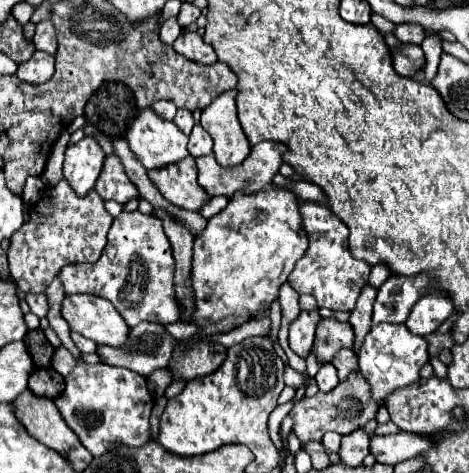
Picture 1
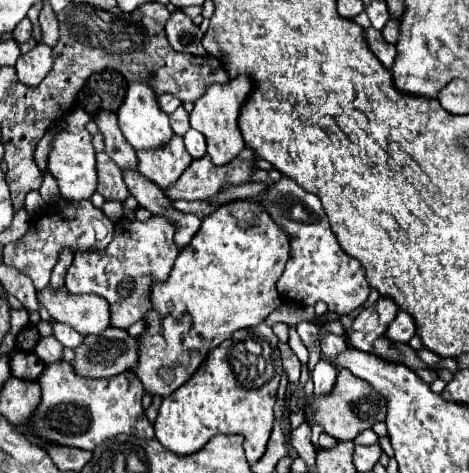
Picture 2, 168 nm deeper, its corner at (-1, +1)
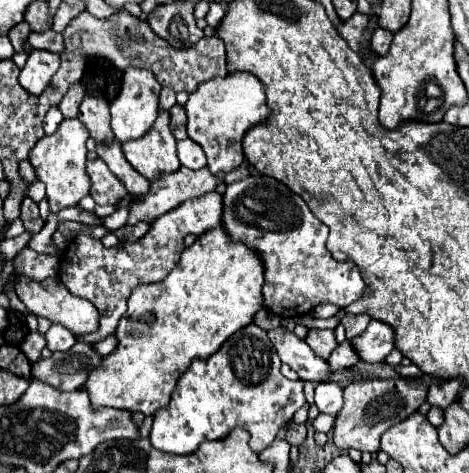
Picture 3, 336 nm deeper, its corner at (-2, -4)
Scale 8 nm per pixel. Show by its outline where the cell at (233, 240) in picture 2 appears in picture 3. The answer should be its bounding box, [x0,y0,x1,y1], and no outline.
[82,226,264,416]

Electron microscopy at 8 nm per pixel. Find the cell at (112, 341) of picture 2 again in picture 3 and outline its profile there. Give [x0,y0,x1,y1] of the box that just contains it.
[30,342,102,392]

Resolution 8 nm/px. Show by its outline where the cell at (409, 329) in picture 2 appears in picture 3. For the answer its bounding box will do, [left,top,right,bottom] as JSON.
[350,320,394,362]

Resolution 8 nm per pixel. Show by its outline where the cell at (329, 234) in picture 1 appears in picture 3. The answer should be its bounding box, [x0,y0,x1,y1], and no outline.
[222,174,366,318]

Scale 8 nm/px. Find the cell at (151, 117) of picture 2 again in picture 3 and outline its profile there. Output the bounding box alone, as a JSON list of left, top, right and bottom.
[110,68,160,142]

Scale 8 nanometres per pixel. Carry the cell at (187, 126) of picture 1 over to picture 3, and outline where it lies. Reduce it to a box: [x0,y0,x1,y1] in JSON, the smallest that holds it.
[170,104,188,140]

